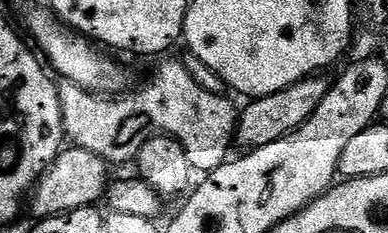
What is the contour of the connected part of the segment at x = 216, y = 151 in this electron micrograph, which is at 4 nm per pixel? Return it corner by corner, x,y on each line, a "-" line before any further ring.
181,59
164,61
154,80
148,81
143,88
136,88
111,98
85,92
69,82
59,83
58,97
64,118
65,139
73,147
96,154
110,166
137,161
138,151
157,135
179,140
195,173
209,174
227,163
231,155
230,143
233,145
236,140
240,115
229,95
221,96
204,90
204,86
188,74

